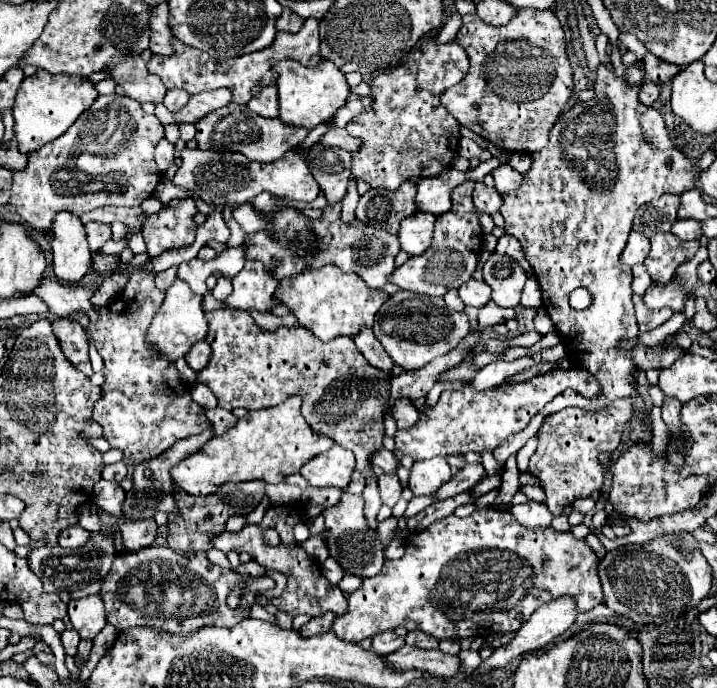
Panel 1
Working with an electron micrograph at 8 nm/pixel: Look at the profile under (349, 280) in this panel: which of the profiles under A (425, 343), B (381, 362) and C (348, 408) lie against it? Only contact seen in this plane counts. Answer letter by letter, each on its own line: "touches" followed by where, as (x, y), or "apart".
A: touches (378, 310)
B: touches (359, 329)
C: touches (322, 340)

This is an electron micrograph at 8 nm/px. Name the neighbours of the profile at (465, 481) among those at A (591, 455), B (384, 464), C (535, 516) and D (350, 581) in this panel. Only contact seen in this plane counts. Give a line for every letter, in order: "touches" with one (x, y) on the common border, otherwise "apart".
A: apart
B: apart
C: apart
D: apart

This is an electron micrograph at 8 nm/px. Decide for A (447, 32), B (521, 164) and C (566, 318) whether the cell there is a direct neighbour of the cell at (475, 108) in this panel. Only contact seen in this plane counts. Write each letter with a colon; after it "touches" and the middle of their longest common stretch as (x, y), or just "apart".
A: touches (459, 27)
B: touches (520, 152)
C: touches (549, 131)

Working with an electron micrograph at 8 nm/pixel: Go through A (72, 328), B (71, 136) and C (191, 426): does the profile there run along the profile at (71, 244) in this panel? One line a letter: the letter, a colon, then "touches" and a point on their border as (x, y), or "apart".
A: apart
B: touches (63, 211)
C: touches (62, 281)

